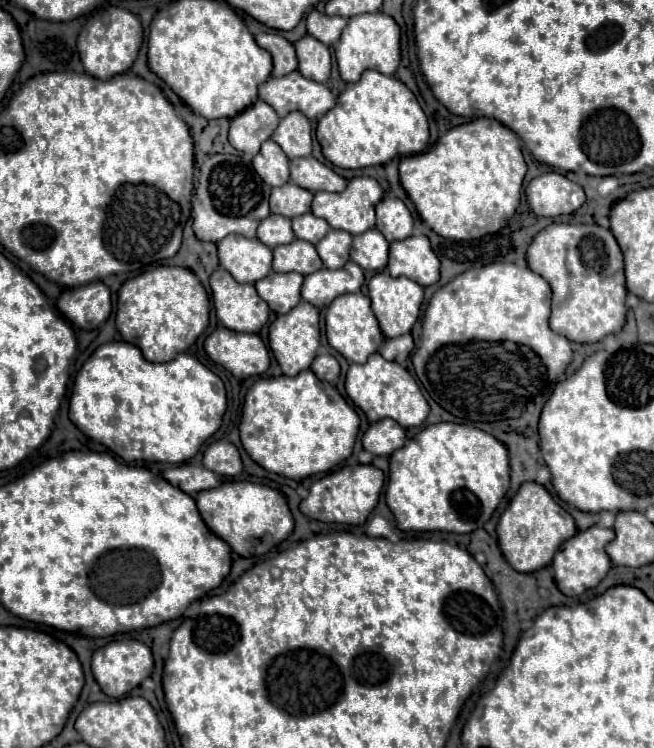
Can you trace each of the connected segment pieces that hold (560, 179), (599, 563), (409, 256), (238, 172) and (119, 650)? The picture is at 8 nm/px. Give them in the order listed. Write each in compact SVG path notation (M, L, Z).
M546 173L534 177L524 193L532 211L540 217L574 213L586 201L582 187L560 173Z
M590 527L586 531L578 531L572 539L568 539L558 553L554 555L556 559L556 575L554 581L558 585L558 589L568 595L568 597L576 597L582 595L586 589L594 589L608 573L608 569L612 567L612 561L608 559L604 547L614 539L614 531L612 529L604 529L604 527Z
M408 237L390 243L388 273L392 277L408 277L422 287L434 285L440 277L440 261L430 249L426 237Z
M210 155L198 177L198 187L192 197L192 229L200 241L220 241L230 233L256 237L256 227L270 215L268 209L270 187L256 175L250 163L240 155Z
M136 639L112 641L112 643L96 649L94 655L92 655L92 673L94 673L94 679L98 681L100 689L108 697L114 697L114 699L124 697L134 687L138 687L152 673L152 667L154 667L154 661L152 661L150 649L142 641L136 641Z

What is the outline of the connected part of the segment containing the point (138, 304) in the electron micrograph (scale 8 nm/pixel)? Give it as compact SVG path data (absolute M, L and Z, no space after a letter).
M154 267L138 277L128 279L120 291L118 291L118 303L116 303L116 327L118 333L126 343L132 343L138 347L144 355L144 359L152 363L166 363L172 361L178 353L186 351L190 345L196 343L196 339L204 333L208 327L210 317L210 301L208 295L198 281L198 277L190 269L182 267Z

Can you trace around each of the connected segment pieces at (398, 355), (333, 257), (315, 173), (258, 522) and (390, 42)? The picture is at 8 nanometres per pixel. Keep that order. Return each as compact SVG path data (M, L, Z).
M400 335L400 337L394 337L394 339L386 339L380 347L380 355L388 361L402 365L408 359L408 355L412 353L412 349L414 349L412 335Z
M330 229L328 235L316 245L316 251L328 269L340 269L350 259L352 235L346 231Z
M300 157L290 161L290 181L308 191L330 191L340 193L346 187L346 181L332 171L328 165L320 163L314 157Z
M224 481L220 487L200 491L196 505L206 527L230 545L240 557L260 557L282 543L294 529L286 497L270 487L250 481Z
M382 11L350 17L334 53L340 77L346 83L356 83L366 69L374 69L384 75L394 75L400 63L400 27L390 15Z

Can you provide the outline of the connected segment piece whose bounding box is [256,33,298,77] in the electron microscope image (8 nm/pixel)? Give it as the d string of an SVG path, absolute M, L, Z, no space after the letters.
M258 33L256 43L258 43L258 47L266 49L272 55L272 61L274 61L272 77L280 77L280 75L288 75L288 73L296 71L298 61L296 61L294 45L290 41L286 41L284 37L280 37L276 33Z

